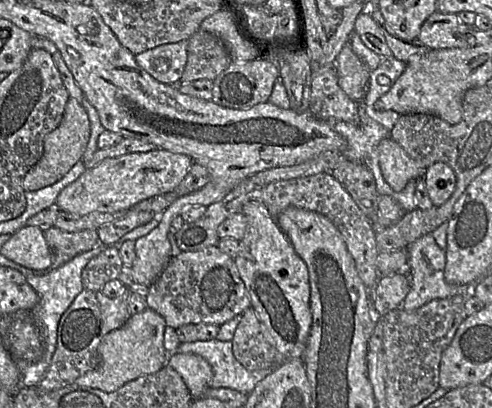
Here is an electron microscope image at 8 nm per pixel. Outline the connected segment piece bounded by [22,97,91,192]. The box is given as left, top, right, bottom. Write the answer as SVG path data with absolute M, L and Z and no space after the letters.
M70 97L59 126L44 139L41 158L24 176L23 189L26 192L37 191L62 179L78 161L82 160L90 133L90 120L86 109L76 99Z

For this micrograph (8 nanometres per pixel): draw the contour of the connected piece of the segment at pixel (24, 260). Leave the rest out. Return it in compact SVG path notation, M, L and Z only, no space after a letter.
M25 225L16 231L2 246L7 259L34 271L48 271L52 264L52 252L38 227Z

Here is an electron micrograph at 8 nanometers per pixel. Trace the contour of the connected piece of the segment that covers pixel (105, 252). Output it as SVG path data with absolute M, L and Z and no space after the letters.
M104 247L92 258L82 271L84 288L102 292L103 286L118 279L123 268L123 262L116 247Z

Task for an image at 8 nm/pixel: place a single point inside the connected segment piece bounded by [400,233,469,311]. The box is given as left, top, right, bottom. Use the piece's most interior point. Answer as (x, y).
(427, 260)

